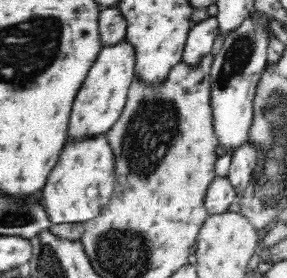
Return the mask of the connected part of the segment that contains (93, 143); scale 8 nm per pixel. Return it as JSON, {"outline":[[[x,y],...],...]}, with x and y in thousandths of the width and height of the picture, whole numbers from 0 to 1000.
{"outline":[[[369,478],[240,500],[220,525],[199,586],[171,619],[150,673],[150,730],[157,755],[167,759],[178,802],[296,802],[307,788],[345,773],[352,748],[394,701],[404,655],[401,586],[404,558],[394,550],[394,532],[380,518],[380,496]]]}

